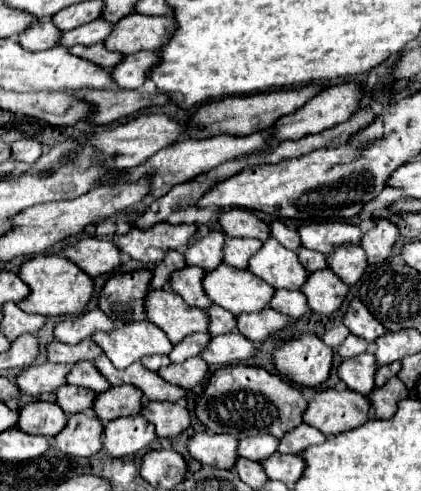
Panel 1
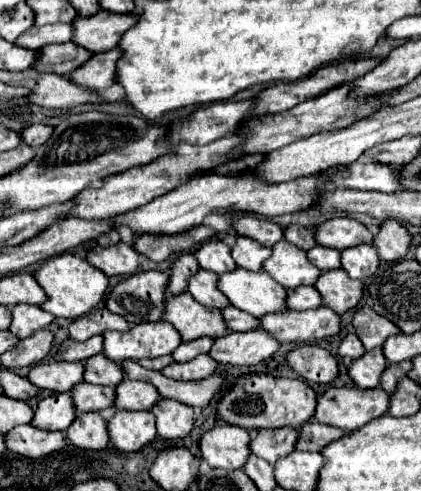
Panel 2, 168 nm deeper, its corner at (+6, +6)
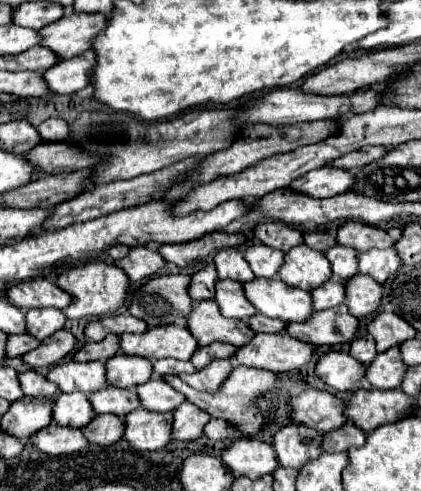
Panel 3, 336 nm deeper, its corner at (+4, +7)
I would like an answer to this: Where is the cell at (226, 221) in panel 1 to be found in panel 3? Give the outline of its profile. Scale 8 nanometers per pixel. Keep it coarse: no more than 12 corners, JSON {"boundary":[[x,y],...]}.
{"boundary":[[282,221],[256,225],[254,237],[288,253],[302,245],[302,231]]}

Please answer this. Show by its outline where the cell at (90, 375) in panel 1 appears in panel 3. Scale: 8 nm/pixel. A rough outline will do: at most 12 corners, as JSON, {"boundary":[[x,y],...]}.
{"boundary":[[116,355],[106,361],[112,387],[136,387],[152,377],[144,357]]}

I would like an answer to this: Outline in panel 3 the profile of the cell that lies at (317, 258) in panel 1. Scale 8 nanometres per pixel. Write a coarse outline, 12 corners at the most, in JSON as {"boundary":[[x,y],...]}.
{"boundary":[[336,245],[324,255],[344,283],[358,275],[358,251]]}

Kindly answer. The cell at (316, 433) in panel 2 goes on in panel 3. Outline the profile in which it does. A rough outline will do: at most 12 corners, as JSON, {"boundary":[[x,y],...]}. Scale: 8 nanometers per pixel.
{"boundary":[[354,423],[324,435],[328,453],[348,451],[366,443],[366,433]]}

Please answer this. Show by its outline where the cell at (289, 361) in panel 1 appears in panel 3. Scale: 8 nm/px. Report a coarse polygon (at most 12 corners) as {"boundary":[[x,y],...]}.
{"boundary":[[348,353],[320,357],[316,373],[336,391],[358,391],[366,367]]}

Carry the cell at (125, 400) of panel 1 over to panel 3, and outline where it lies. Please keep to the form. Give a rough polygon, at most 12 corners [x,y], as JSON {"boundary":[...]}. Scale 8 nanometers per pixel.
{"boundary":[[164,379],[136,387],[142,407],[174,411],[186,397]]}

